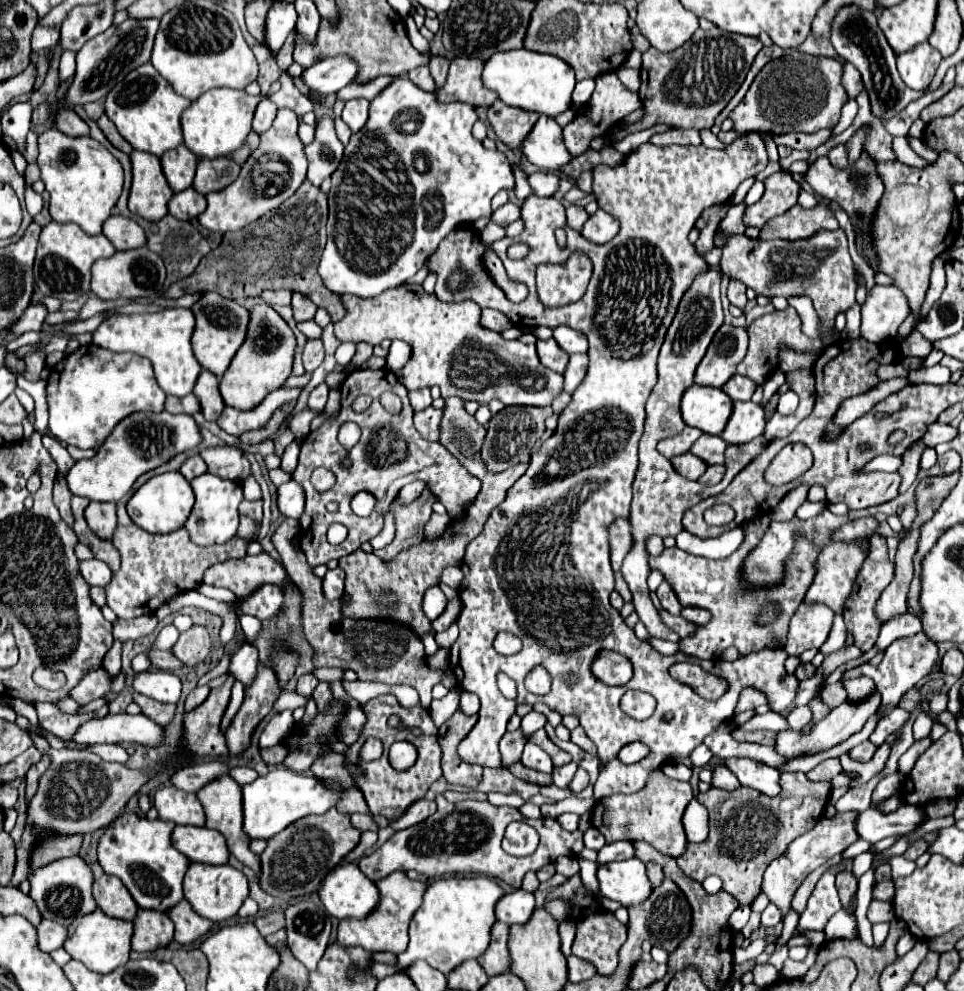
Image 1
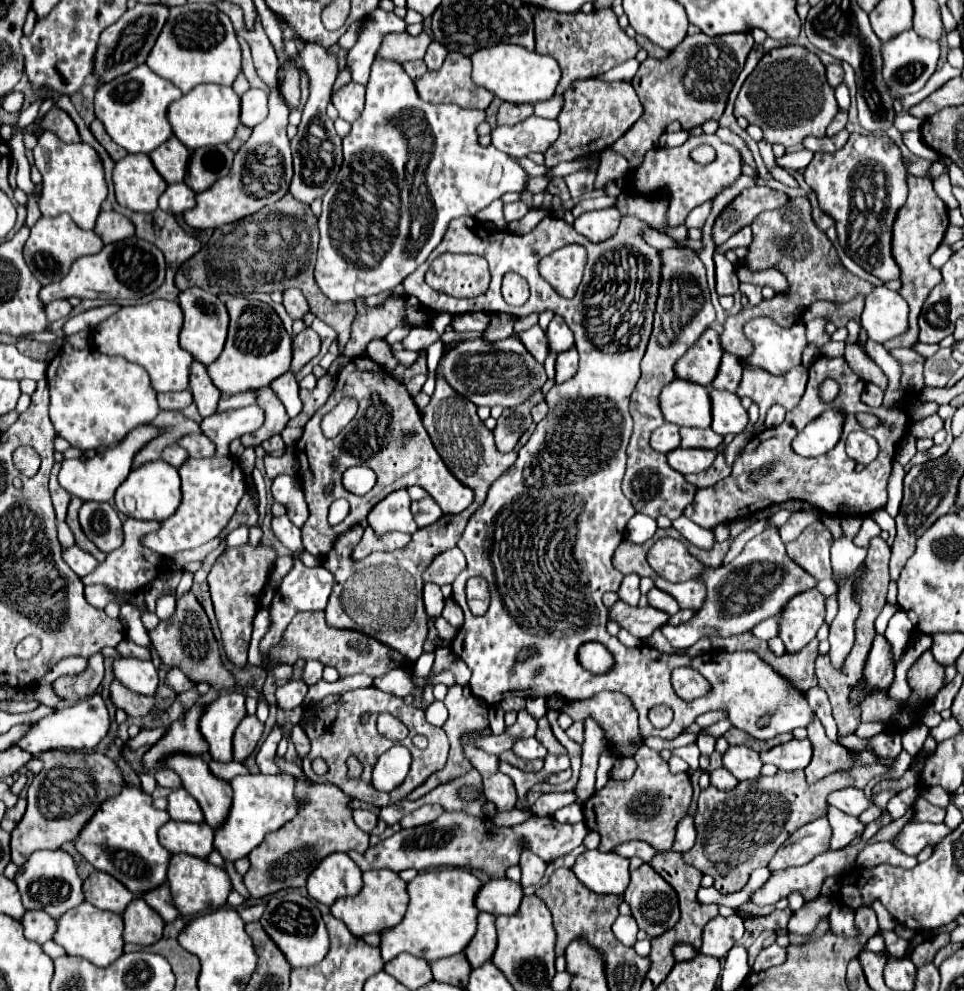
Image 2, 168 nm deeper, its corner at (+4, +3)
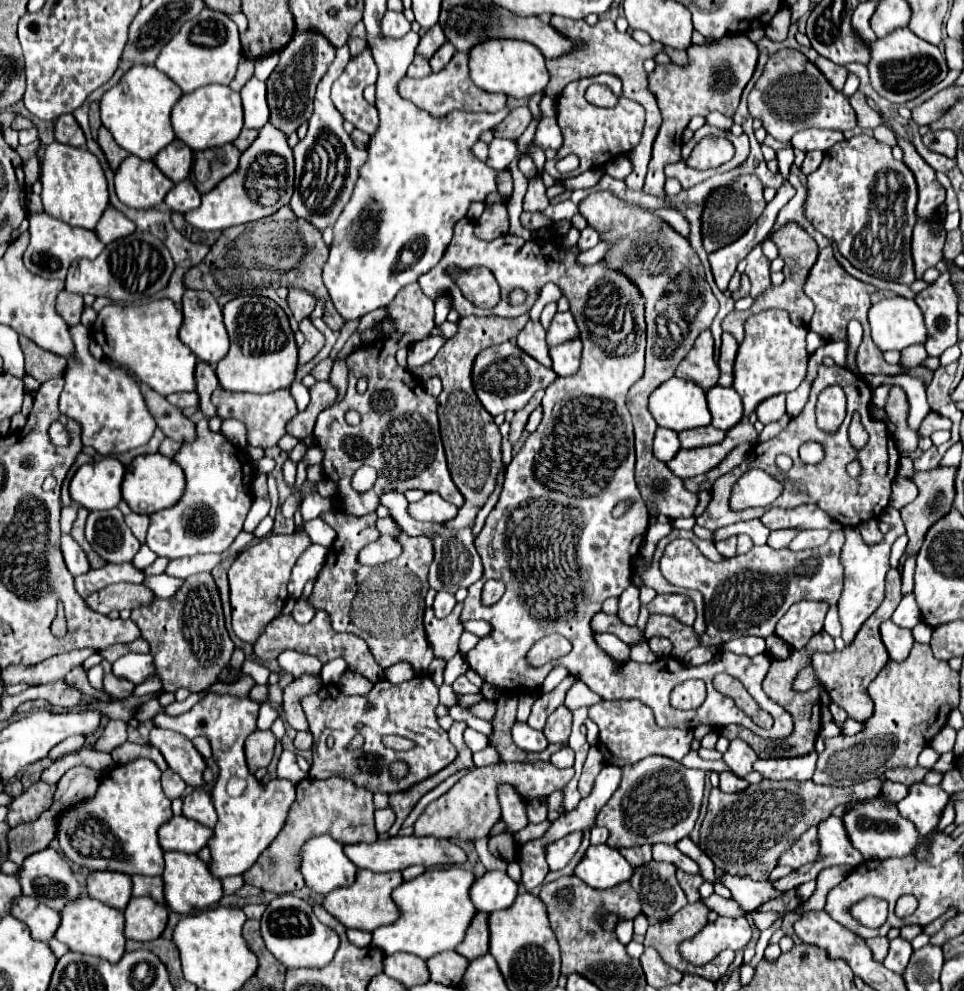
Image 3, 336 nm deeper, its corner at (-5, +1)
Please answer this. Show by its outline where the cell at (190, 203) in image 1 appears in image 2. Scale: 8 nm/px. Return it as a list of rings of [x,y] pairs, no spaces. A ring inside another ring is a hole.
[[[185,183],[169,185],[167,191],[159,197],[159,209],[175,213],[175,215],[193,209],[195,203],[197,203],[195,201],[195,193]]]

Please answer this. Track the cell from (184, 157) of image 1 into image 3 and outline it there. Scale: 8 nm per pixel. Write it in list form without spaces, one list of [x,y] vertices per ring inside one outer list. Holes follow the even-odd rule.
[[[174,139],[152,161],[168,179],[178,183],[178,181],[188,179],[188,173],[192,167],[192,149],[184,145],[180,139]]]

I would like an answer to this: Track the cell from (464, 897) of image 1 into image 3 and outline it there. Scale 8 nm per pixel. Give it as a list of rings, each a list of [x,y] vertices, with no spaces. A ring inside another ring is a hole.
[[[460,867],[448,869],[426,869],[412,881],[404,881],[392,893],[392,899],[400,911],[400,917],[386,927],[372,931],[372,947],[380,949],[384,955],[406,951],[422,959],[432,957],[434,953],[452,951],[466,935],[466,929],[476,913],[476,907],[470,901],[470,887],[474,875]]]

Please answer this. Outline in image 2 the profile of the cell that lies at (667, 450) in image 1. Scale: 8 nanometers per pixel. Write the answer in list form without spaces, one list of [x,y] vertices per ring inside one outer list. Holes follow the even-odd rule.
[[[665,423],[651,433],[651,447],[659,453],[669,453],[677,449],[679,443],[681,443],[681,435],[675,423]]]

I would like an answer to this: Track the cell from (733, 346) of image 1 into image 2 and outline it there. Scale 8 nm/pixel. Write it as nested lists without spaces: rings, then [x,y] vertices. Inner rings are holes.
[[[709,329],[677,361],[675,375],[677,375],[677,379],[693,381],[693,383],[699,383],[699,385],[707,387],[711,383],[711,379],[717,375],[721,355],[723,355],[721,337],[719,337],[719,333],[715,329]]]

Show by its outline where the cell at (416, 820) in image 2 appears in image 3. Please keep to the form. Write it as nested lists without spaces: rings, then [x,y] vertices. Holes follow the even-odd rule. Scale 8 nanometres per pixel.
[[[532,761],[532,763],[494,763],[486,767],[470,769],[448,793],[440,799],[432,801],[418,821],[414,823],[414,835],[432,835],[444,839],[458,841],[476,841],[486,837],[490,829],[500,821],[500,805],[498,805],[498,785],[512,785],[512,789],[524,799],[540,799],[548,797],[552,791],[564,787],[574,777],[574,769],[558,769],[550,761]]]

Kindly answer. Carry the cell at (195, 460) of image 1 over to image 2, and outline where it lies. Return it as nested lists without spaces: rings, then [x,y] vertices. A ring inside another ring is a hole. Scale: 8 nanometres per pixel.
[[[171,445],[171,447],[167,447],[163,451],[163,461],[167,461],[169,465],[173,465],[175,469],[179,469],[181,463],[185,463],[187,457],[189,457],[189,453],[183,447],[179,447],[179,445]]]

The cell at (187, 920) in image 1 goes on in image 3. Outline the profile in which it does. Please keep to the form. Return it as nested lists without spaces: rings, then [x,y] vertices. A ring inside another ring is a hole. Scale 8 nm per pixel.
[[[134,875],[132,877],[132,895],[140,897],[140,895],[148,895],[158,903],[164,903],[164,883],[162,877],[142,877],[142,875]]]

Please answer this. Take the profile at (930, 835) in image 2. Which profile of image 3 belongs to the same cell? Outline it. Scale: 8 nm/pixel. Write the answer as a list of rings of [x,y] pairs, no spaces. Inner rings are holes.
[[[878,793],[872,799],[862,799],[862,801],[856,801],[850,805],[852,807],[844,813],[842,823],[846,825],[846,835],[850,837],[850,843],[854,845],[854,849],[858,849],[862,853],[862,857],[866,861],[902,857],[902,855],[912,853],[920,835],[912,821],[900,817],[896,803],[888,801],[884,793]]]

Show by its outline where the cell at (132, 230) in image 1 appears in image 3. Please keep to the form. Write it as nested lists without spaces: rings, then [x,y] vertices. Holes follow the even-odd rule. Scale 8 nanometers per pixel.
[[[108,207],[106,213],[100,217],[94,231],[102,243],[110,243],[114,239],[120,239],[120,237],[134,233],[134,229],[136,229],[136,225],[128,217],[124,217],[118,209]]]

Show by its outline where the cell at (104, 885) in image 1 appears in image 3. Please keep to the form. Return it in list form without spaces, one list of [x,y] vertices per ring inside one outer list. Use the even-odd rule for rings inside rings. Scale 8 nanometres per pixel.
[[[92,871],[88,875],[88,895],[114,909],[124,909],[132,897],[132,881],[126,873]]]

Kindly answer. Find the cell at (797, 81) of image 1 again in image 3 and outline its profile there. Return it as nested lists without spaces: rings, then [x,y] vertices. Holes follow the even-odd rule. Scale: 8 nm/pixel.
[[[780,49],[770,57],[762,77],[748,97],[750,115],[762,119],[764,129],[778,141],[788,143],[792,135],[806,127],[848,131],[856,127],[856,113],[848,103],[848,97],[836,91],[826,77],[796,49]]]

